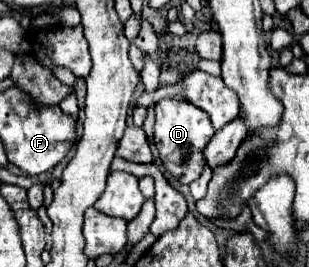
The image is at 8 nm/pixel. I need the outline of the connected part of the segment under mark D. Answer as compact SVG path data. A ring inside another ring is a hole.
M163 98L155 104L155 144L159 150L159 158L163 160L165 168L179 178L183 184L191 184L195 178L199 178L201 168L205 164L203 148L213 136L213 124L205 112L199 108L193 108L187 100L177 100L177 98Z

